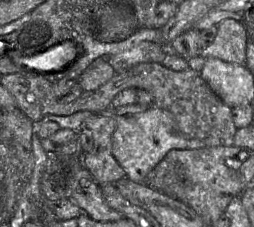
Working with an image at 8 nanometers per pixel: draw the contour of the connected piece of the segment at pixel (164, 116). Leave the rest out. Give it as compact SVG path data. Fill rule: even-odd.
M135 104L118 108L109 107L101 112L116 122L113 134L113 154L124 169L126 178L138 184L146 184L148 175L166 158L172 150L188 149L188 140L177 129L177 124L167 111L154 105Z

